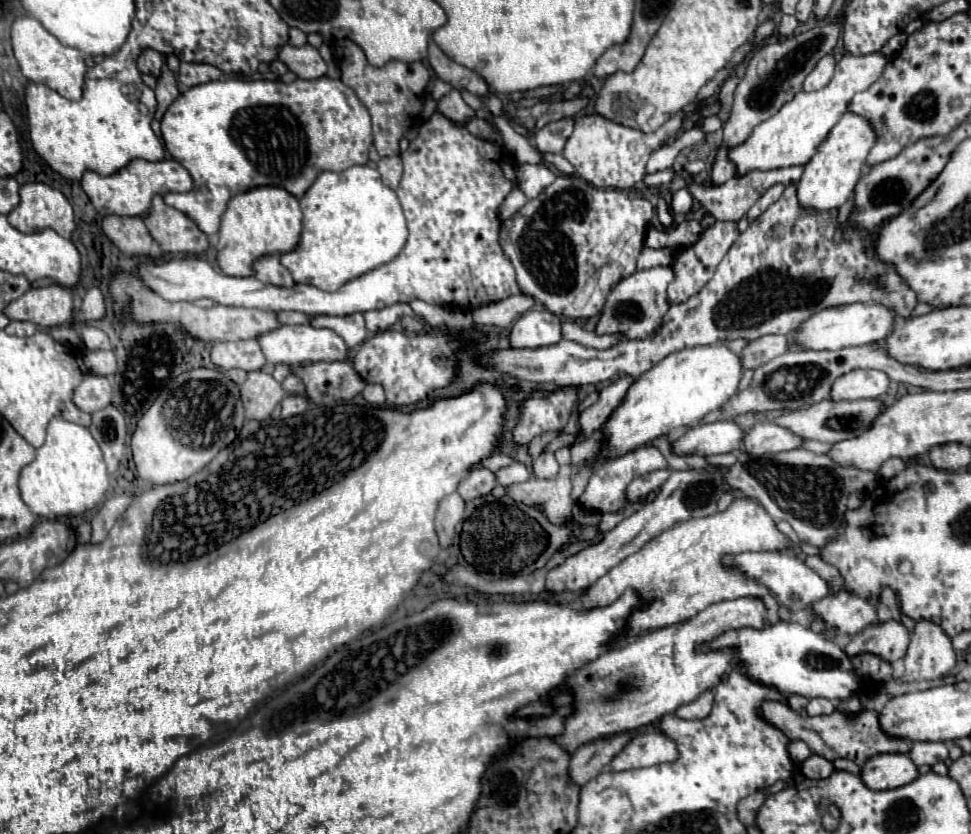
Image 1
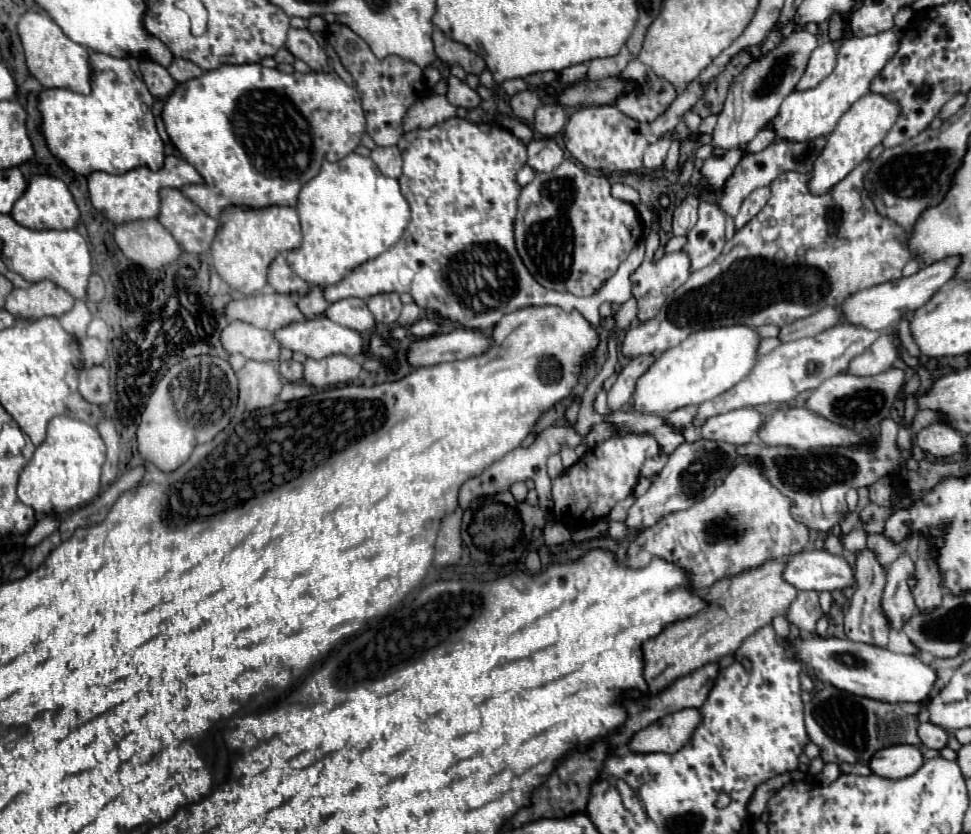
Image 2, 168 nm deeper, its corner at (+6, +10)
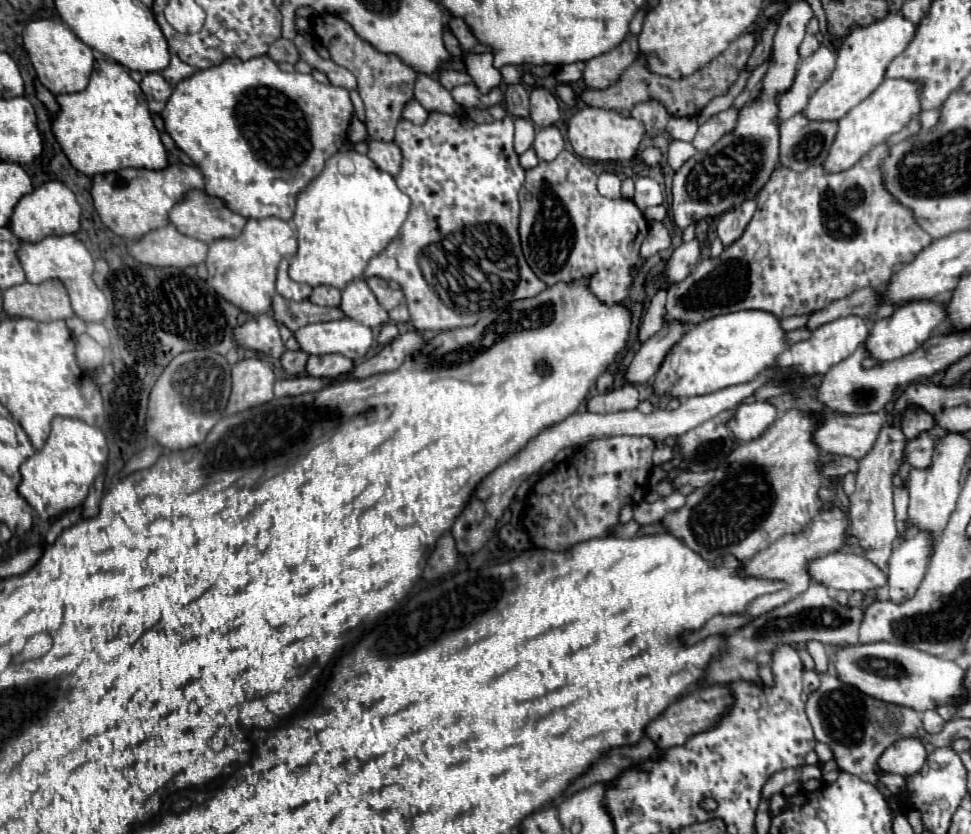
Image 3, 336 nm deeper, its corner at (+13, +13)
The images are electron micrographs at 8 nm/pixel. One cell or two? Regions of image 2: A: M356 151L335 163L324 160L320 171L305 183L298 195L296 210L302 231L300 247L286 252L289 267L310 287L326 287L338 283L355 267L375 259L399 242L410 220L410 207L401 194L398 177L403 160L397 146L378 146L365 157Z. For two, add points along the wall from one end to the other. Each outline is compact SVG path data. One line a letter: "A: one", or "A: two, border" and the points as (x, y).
A: two, border (368, 153), (372, 162), (383, 174), (397, 179)

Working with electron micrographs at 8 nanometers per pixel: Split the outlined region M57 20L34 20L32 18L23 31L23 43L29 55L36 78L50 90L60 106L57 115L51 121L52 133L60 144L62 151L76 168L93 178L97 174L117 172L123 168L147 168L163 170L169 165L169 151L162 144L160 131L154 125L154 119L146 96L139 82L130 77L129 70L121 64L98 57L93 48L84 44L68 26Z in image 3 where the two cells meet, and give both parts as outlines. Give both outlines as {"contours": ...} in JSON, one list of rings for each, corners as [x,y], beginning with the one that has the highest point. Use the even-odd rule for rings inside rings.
{"contours":[[[[32,18],[23,31],[23,43],[29,55],[36,78],[54,96],[75,94],[88,87],[93,72],[96,52],[84,44],[68,26],[57,20],[34,20]]],[[[96,58],[88,87],[75,94],[59,94],[56,101],[60,110],[51,121],[52,133],[72,167],[85,176],[93,178],[123,168],[163,170],[169,165],[169,151],[154,125],[146,96],[121,64]]]]}

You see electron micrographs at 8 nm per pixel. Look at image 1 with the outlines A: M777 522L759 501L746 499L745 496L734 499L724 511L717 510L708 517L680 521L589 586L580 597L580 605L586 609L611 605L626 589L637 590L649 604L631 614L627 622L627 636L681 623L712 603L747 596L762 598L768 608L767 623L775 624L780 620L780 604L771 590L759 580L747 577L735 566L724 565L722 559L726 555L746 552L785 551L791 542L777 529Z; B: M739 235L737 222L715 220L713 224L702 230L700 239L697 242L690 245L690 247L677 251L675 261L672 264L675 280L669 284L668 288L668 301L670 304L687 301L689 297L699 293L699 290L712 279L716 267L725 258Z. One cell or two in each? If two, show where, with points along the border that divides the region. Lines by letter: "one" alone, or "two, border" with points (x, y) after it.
A: one
B: one

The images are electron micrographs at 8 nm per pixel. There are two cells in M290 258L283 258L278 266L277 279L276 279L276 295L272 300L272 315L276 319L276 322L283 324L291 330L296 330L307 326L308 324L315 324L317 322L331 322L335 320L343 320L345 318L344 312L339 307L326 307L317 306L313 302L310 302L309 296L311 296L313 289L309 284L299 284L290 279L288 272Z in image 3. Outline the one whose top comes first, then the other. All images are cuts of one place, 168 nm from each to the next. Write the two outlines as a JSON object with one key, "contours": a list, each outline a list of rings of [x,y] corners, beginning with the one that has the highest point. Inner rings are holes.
{"contours":[[[[283,258],[278,266],[276,279],[276,293],[283,298],[295,301],[309,299],[313,289],[309,284],[299,284],[290,279],[288,272],[290,258]]],[[[278,293],[273,296],[272,315],[279,325],[287,326],[292,333],[308,324],[345,318],[344,312],[339,307],[317,306],[310,302],[310,299],[289,300]]]]}

